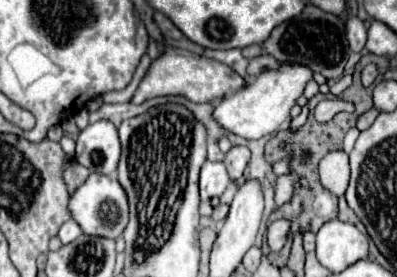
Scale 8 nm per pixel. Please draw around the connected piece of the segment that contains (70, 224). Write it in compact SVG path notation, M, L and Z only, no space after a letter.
M74 220L64 222L64 224L62 224L62 228L60 228L60 232L58 232L58 236L60 236L62 244L70 244L70 242L72 242L72 240L76 240L80 234L82 234L82 230L78 228L78 224L74 224Z

